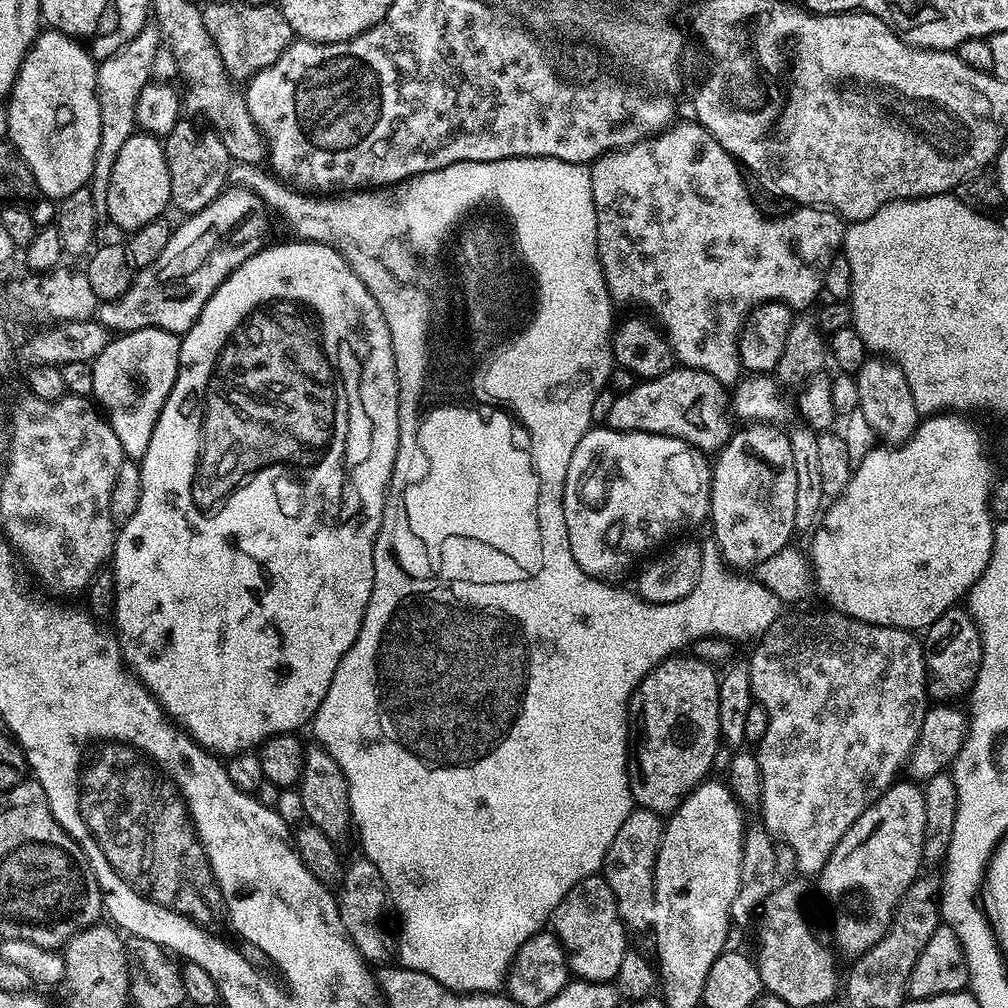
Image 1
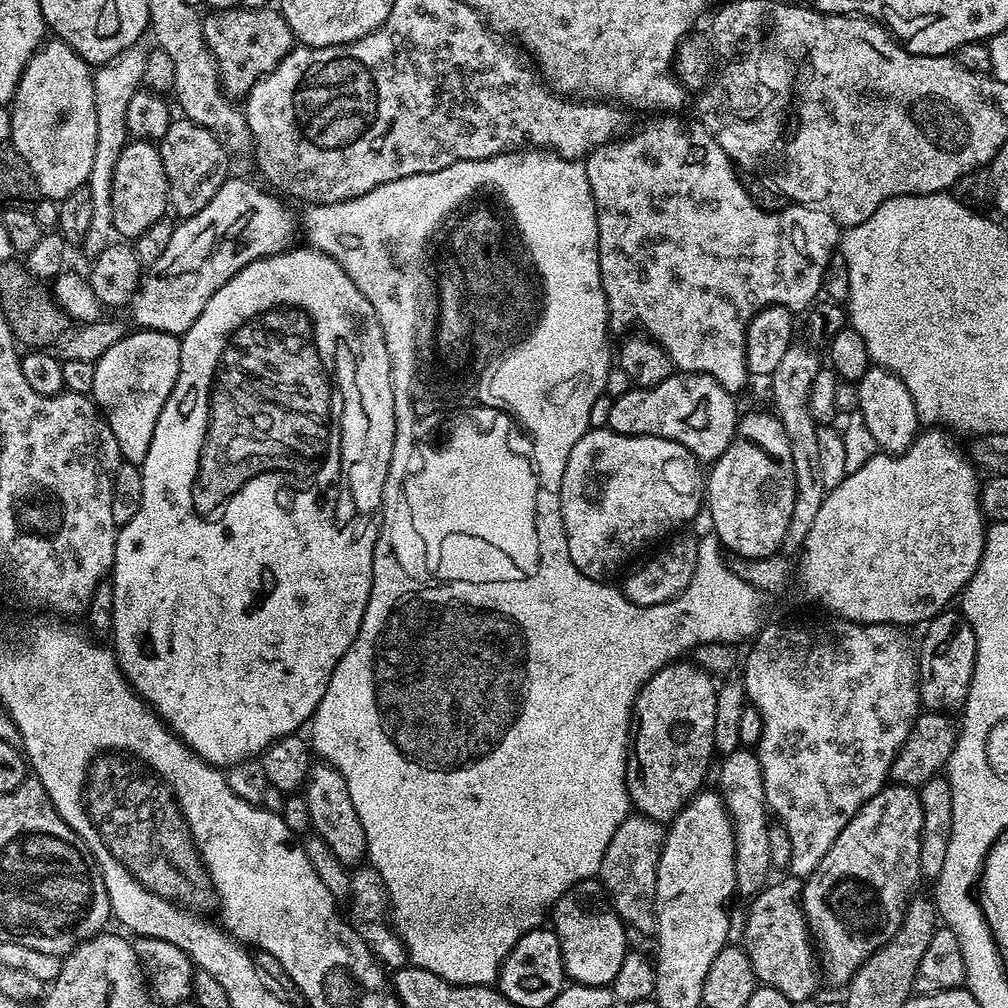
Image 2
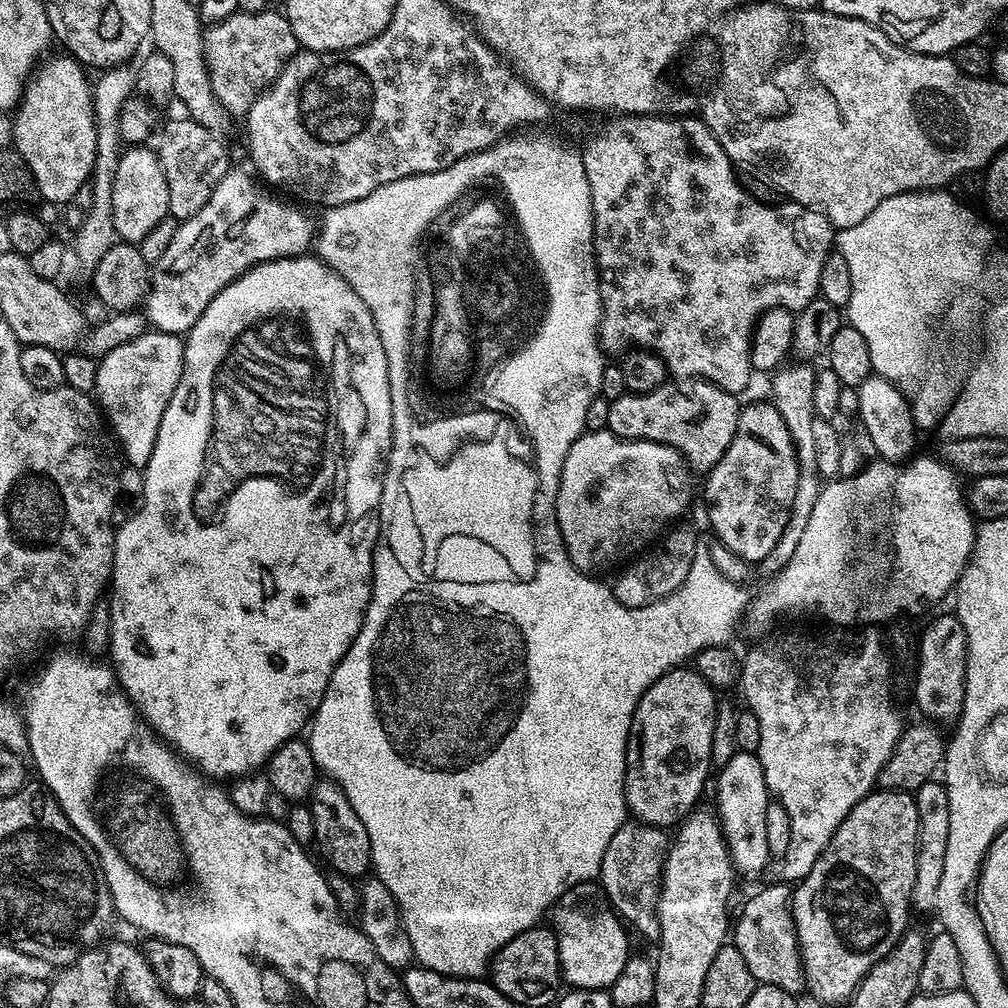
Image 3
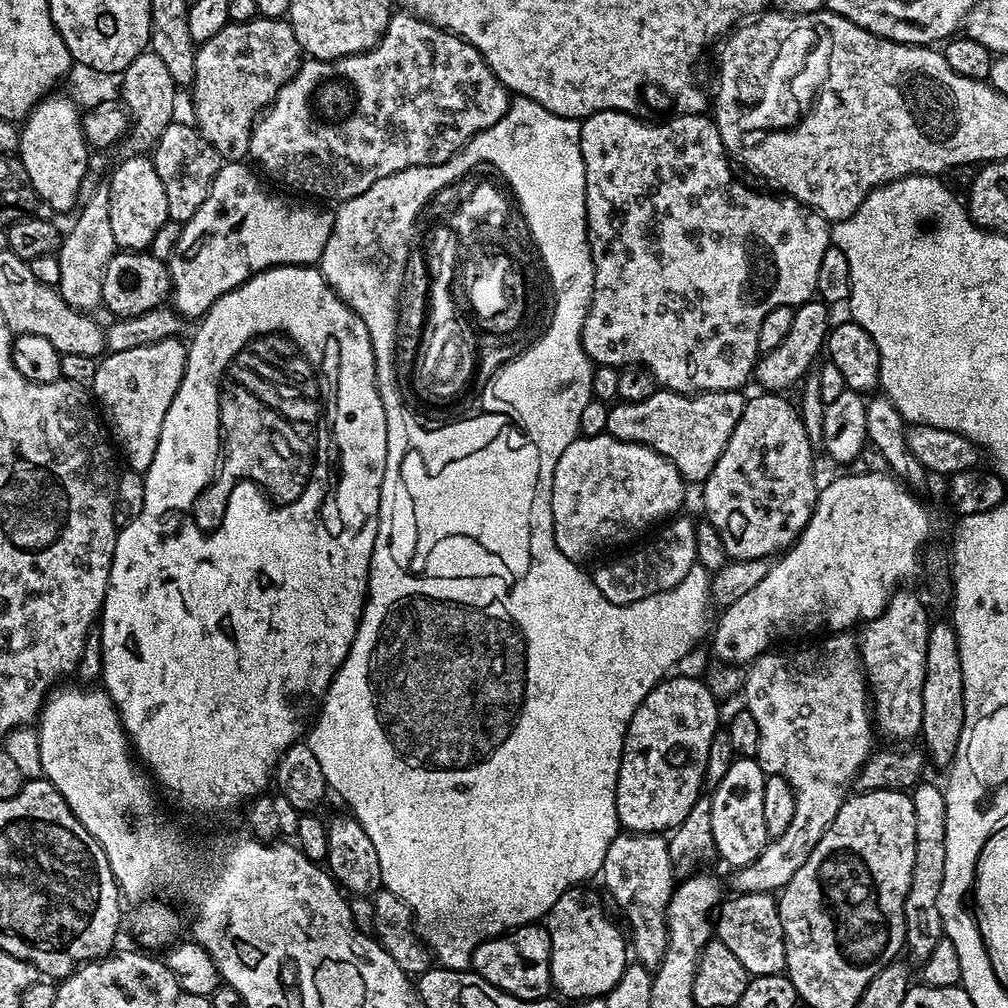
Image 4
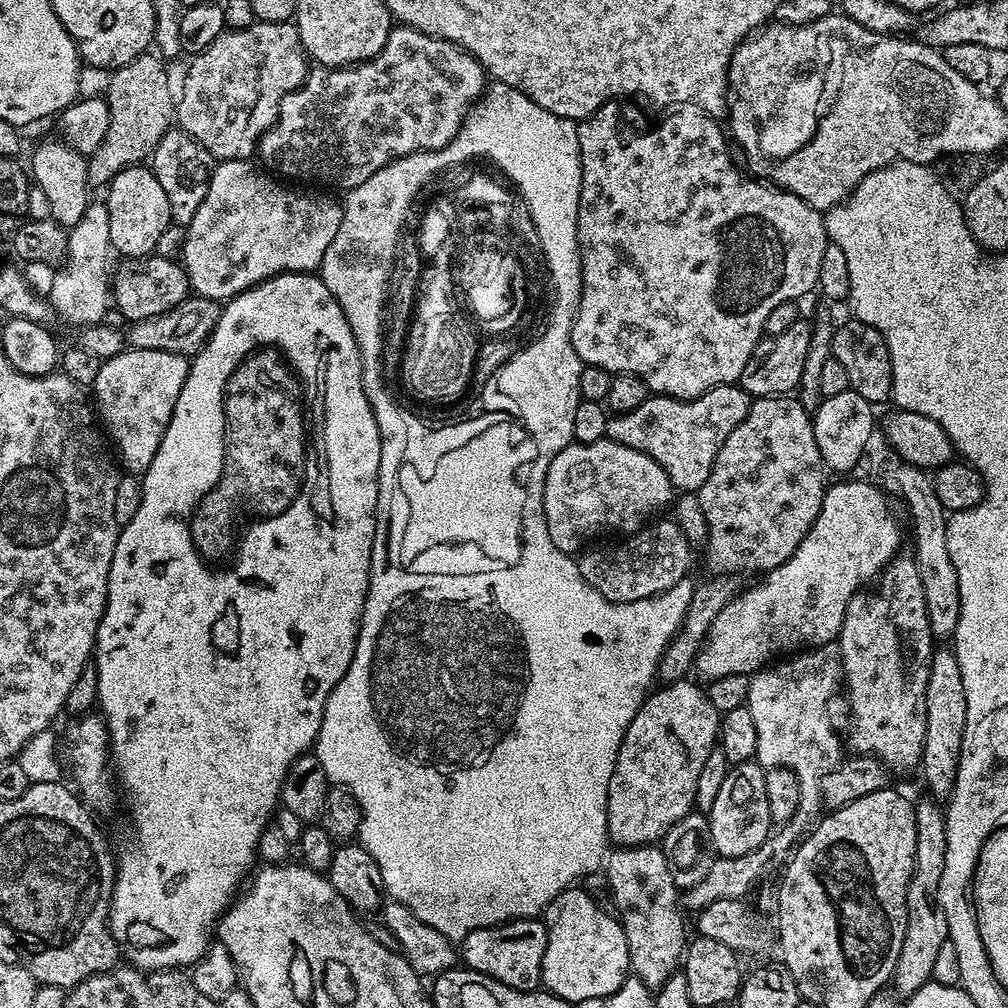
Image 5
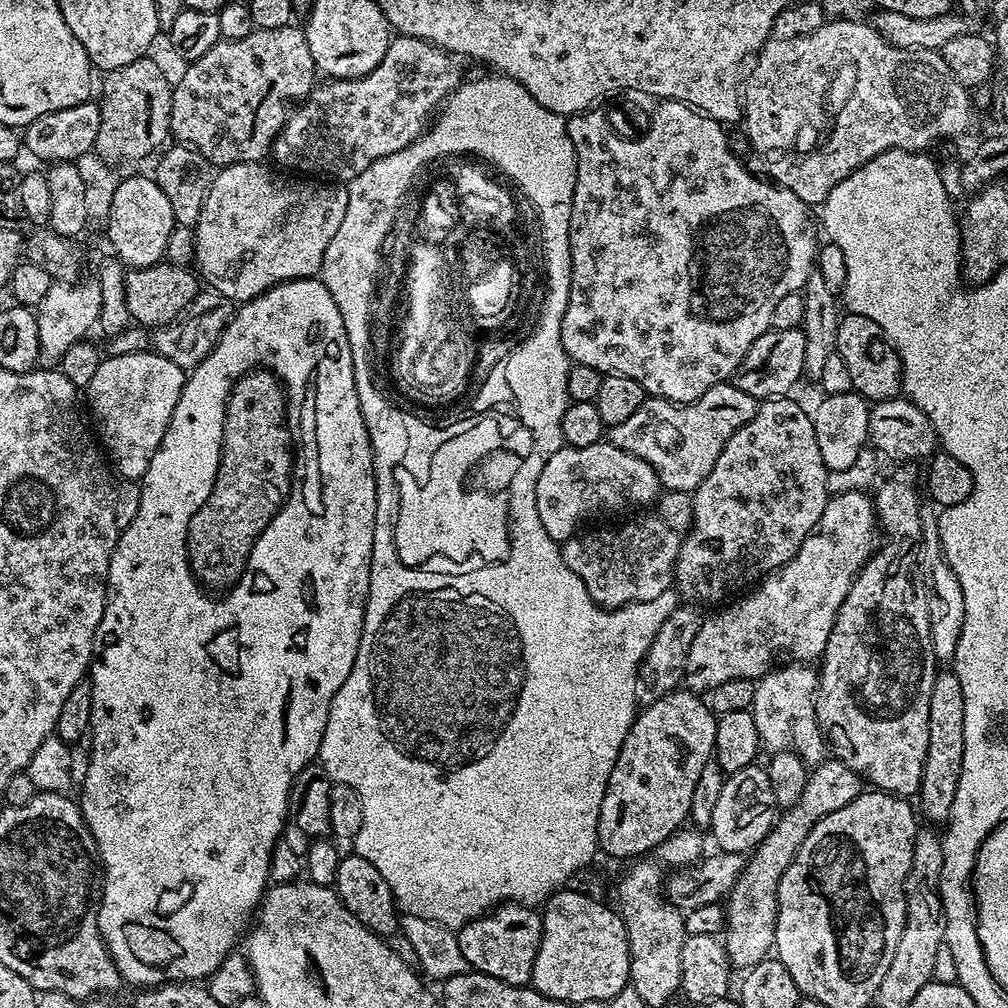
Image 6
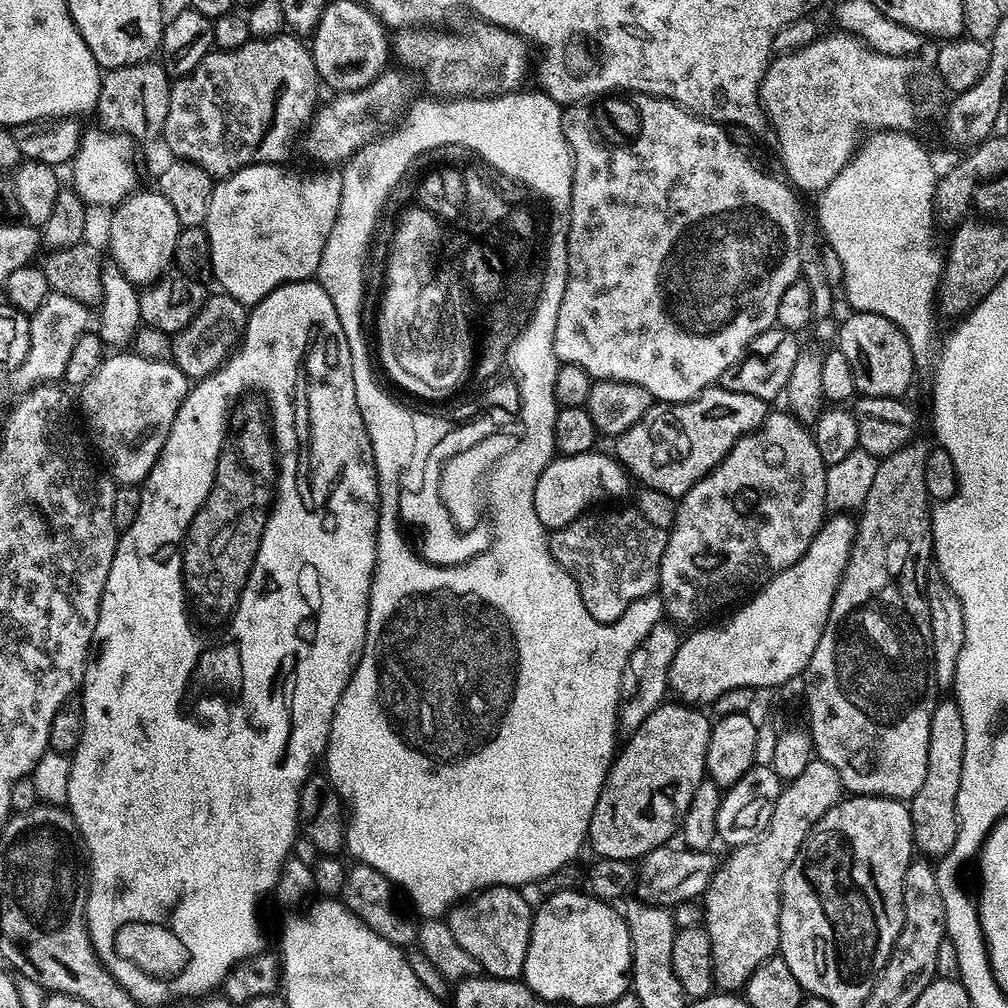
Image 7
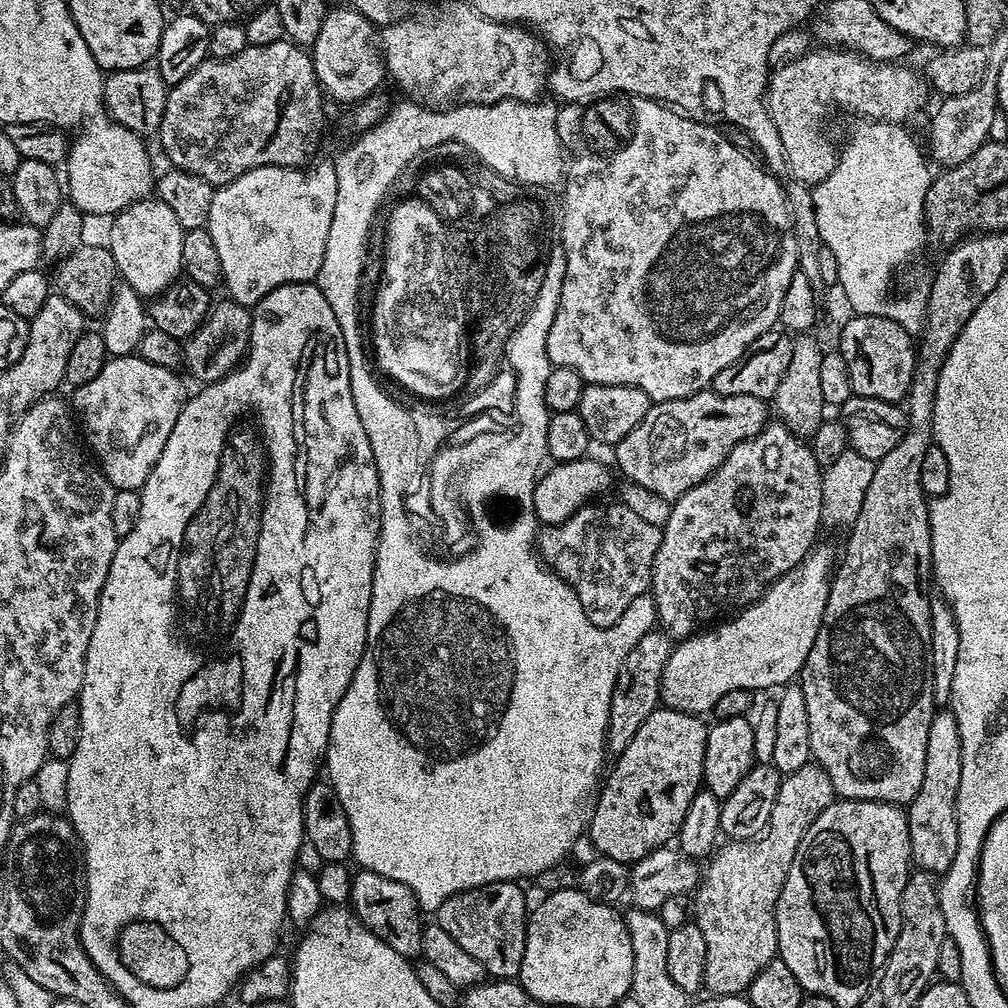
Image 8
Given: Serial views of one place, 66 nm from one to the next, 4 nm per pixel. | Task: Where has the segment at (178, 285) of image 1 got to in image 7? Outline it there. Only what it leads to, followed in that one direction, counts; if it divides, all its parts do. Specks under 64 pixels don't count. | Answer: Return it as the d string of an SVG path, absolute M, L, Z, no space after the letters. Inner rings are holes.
M251 164L213 187L208 217L202 225L208 234L212 255L211 275L223 291L245 306L254 306L281 284L312 280L322 262L322 250L340 213L343 175L336 170L316 170L309 176L284 164Z

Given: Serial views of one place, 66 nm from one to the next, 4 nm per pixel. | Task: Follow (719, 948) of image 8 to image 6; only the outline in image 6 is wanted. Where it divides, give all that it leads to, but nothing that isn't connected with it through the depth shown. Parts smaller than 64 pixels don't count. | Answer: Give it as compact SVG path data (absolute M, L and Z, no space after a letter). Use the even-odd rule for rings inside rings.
M835 758L825 759L809 771L800 800L777 819L768 837L747 857L744 869L726 897L722 939L733 969L750 969L773 951L776 942L776 891L782 874L796 857L796 850L802 846L813 826L826 818L826 814L842 810L842 806L854 802L865 788L865 781L859 774L850 770L846 762Z

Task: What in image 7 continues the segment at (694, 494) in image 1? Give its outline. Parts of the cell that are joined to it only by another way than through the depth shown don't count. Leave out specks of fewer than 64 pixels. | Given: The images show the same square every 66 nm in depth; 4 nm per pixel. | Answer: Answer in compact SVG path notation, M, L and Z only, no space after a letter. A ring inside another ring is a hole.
M593 450L586 454L573 456L557 455L542 470L538 478L538 486L534 490L534 510L538 514L538 522L542 522L545 530L565 528L579 516L589 511L591 504L600 504L611 496L624 496L628 492L630 473L615 455L608 456L601 450Z

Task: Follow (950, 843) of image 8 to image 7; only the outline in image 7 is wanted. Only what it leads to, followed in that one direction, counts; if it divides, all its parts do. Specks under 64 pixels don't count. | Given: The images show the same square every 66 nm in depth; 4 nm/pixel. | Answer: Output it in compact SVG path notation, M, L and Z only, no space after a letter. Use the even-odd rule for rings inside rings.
M937 699L934 714L930 714L930 750L926 750L926 782L910 801L912 838L925 857L943 858L958 838L958 786L962 786L962 758L966 754L966 726L962 723L962 710L955 699Z

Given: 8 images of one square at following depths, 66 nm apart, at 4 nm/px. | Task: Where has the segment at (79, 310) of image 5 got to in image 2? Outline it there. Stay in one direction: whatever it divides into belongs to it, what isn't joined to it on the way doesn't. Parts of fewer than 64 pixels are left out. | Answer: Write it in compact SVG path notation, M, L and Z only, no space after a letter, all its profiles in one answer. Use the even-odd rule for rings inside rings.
M143 43L134 44L122 54L118 54L109 64L101 64L95 69L94 110L98 118L98 142L94 146L94 166L90 166L90 178L86 185L88 200L92 203L92 213L88 216L88 229L84 232L84 252L88 258L94 258L106 250L117 239L112 213L112 183L114 166L130 137L126 126L126 108L134 94L141 91L144 84L144 71L148 61L149 49Z

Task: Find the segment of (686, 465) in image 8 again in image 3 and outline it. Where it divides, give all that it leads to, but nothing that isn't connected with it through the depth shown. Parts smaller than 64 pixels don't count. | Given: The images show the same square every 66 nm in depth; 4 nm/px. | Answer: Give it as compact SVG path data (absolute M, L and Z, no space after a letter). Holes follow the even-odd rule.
M696 382L689 392L665 386L650 394L625 394L611 401L607 431L623 440L652 440L679 452L693 473L707 474L726 454L736 433L741 401L716 384Z

